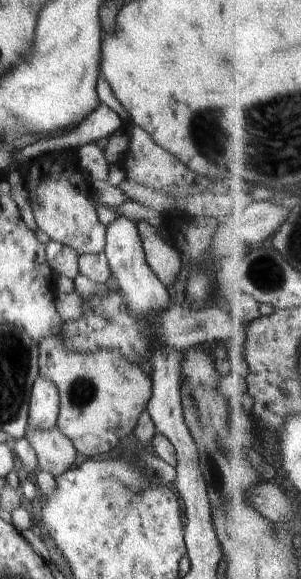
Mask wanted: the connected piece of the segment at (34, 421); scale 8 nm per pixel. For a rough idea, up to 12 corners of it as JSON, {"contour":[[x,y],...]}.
{"contour":[[37,376],[29,425],[52,428],[60,408],[57,386]]}

